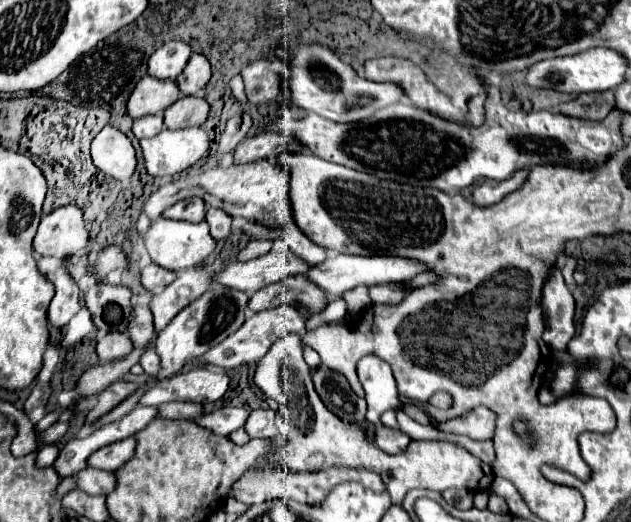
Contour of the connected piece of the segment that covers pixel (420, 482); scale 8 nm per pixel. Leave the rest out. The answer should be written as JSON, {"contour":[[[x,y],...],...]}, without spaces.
{"contour":[[[298,334],[282,336],[272,344],[268,354],[258,362],[254,374],[256,386],[280,404],[280,414],[292,426],[292,436],[288,444],[276,450],[264,466],[268,468],[288,468],[294,472],[314,472],[328,468],[364,468],[376,472],[392,498],[392,504],[400,504],[408,490],[428,488],[444,492],[448,488],[466,488],[472,492],[488,490],[494,474],[492,468],[482,464],[466,448],[450,442],[428,442],[412,440],[406,452],[390,456],[384,450],[376,448],[368,440],[368,434],[358,424],[344,424],[336,414],[332,414],[320,396],[316,394],[310,378],[310,368],[302,358],[302,338]]]}

